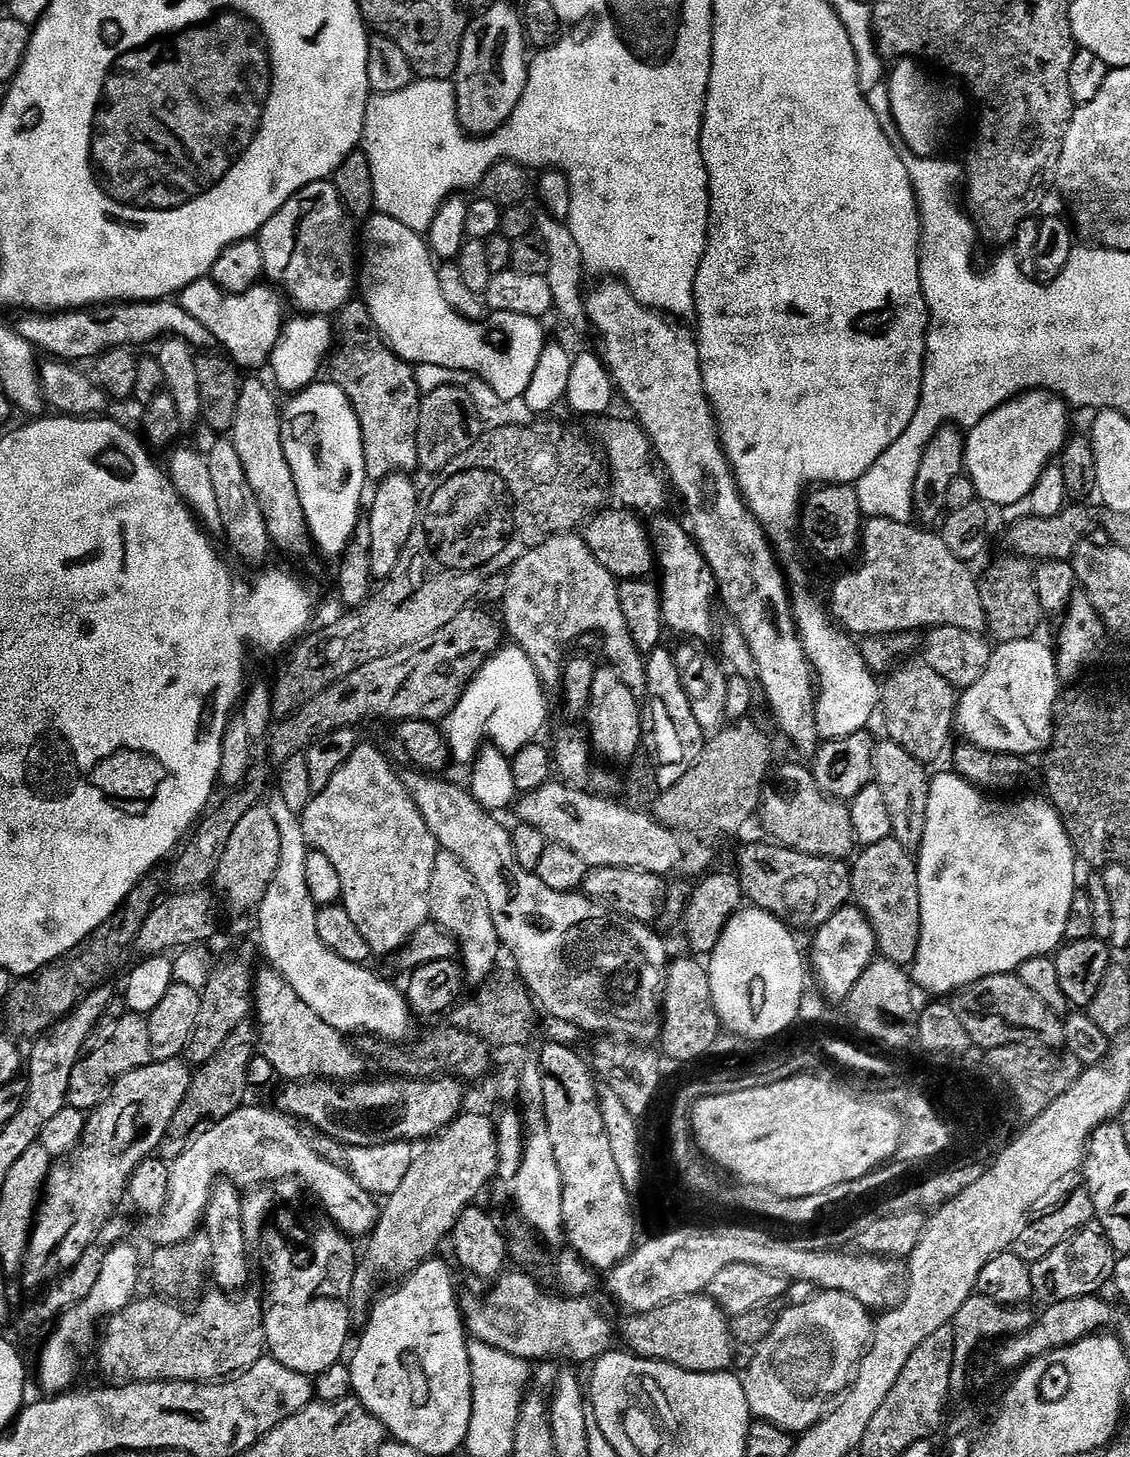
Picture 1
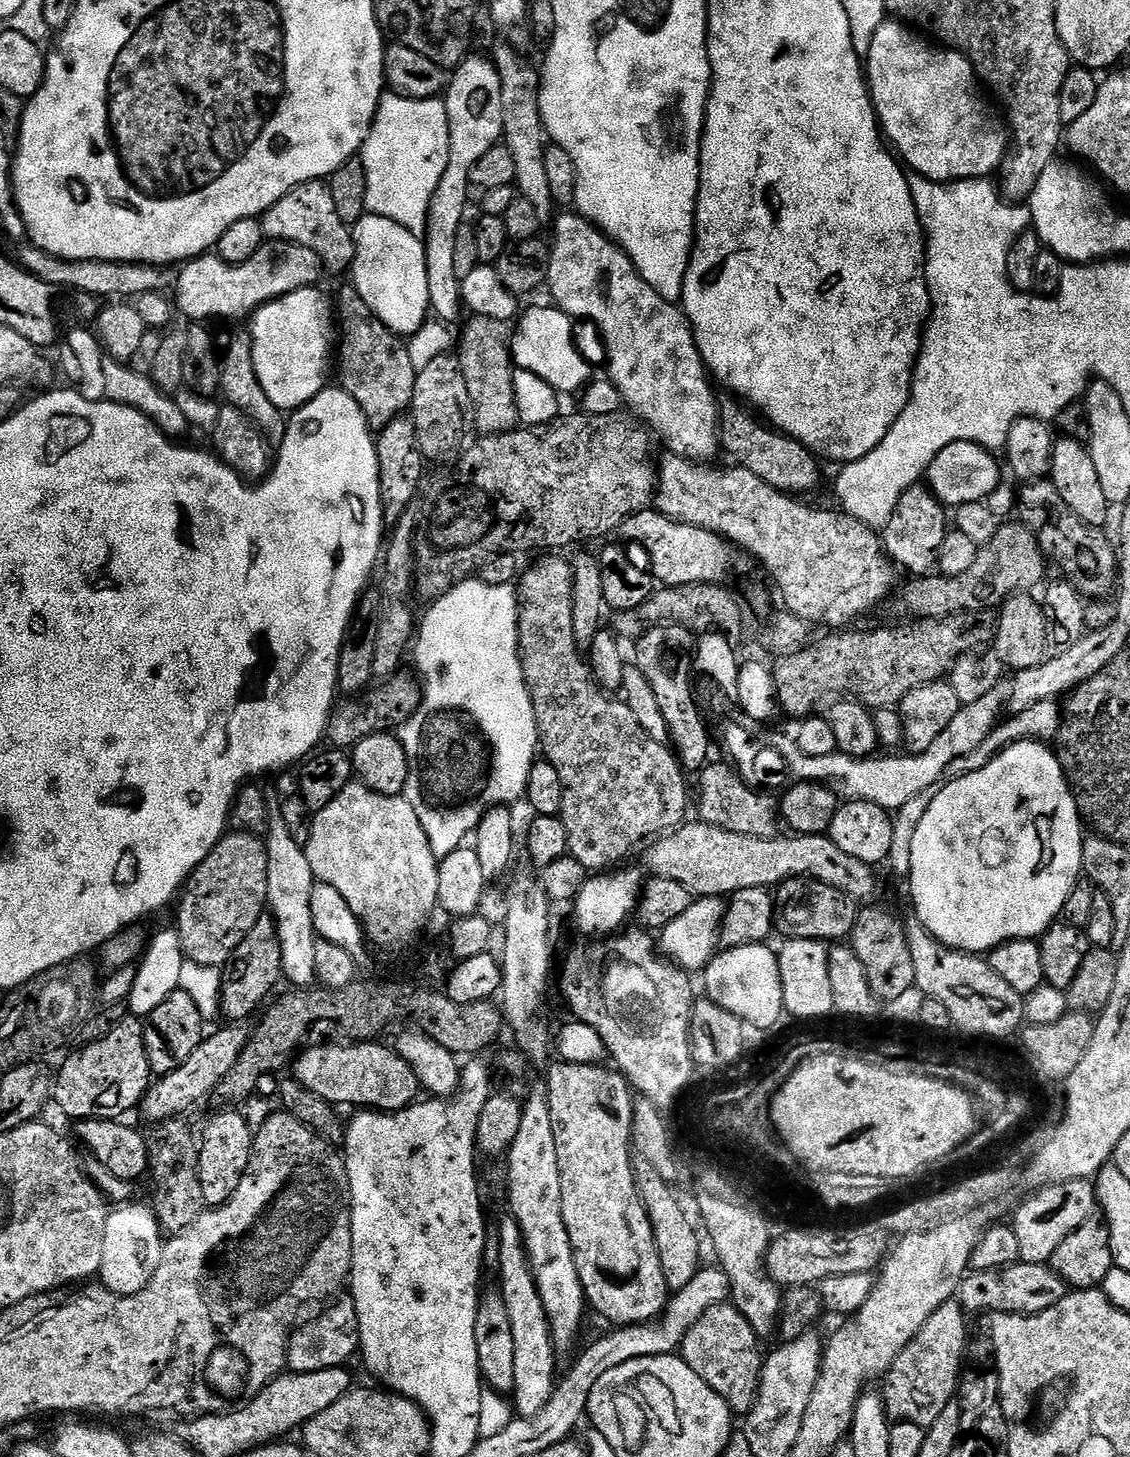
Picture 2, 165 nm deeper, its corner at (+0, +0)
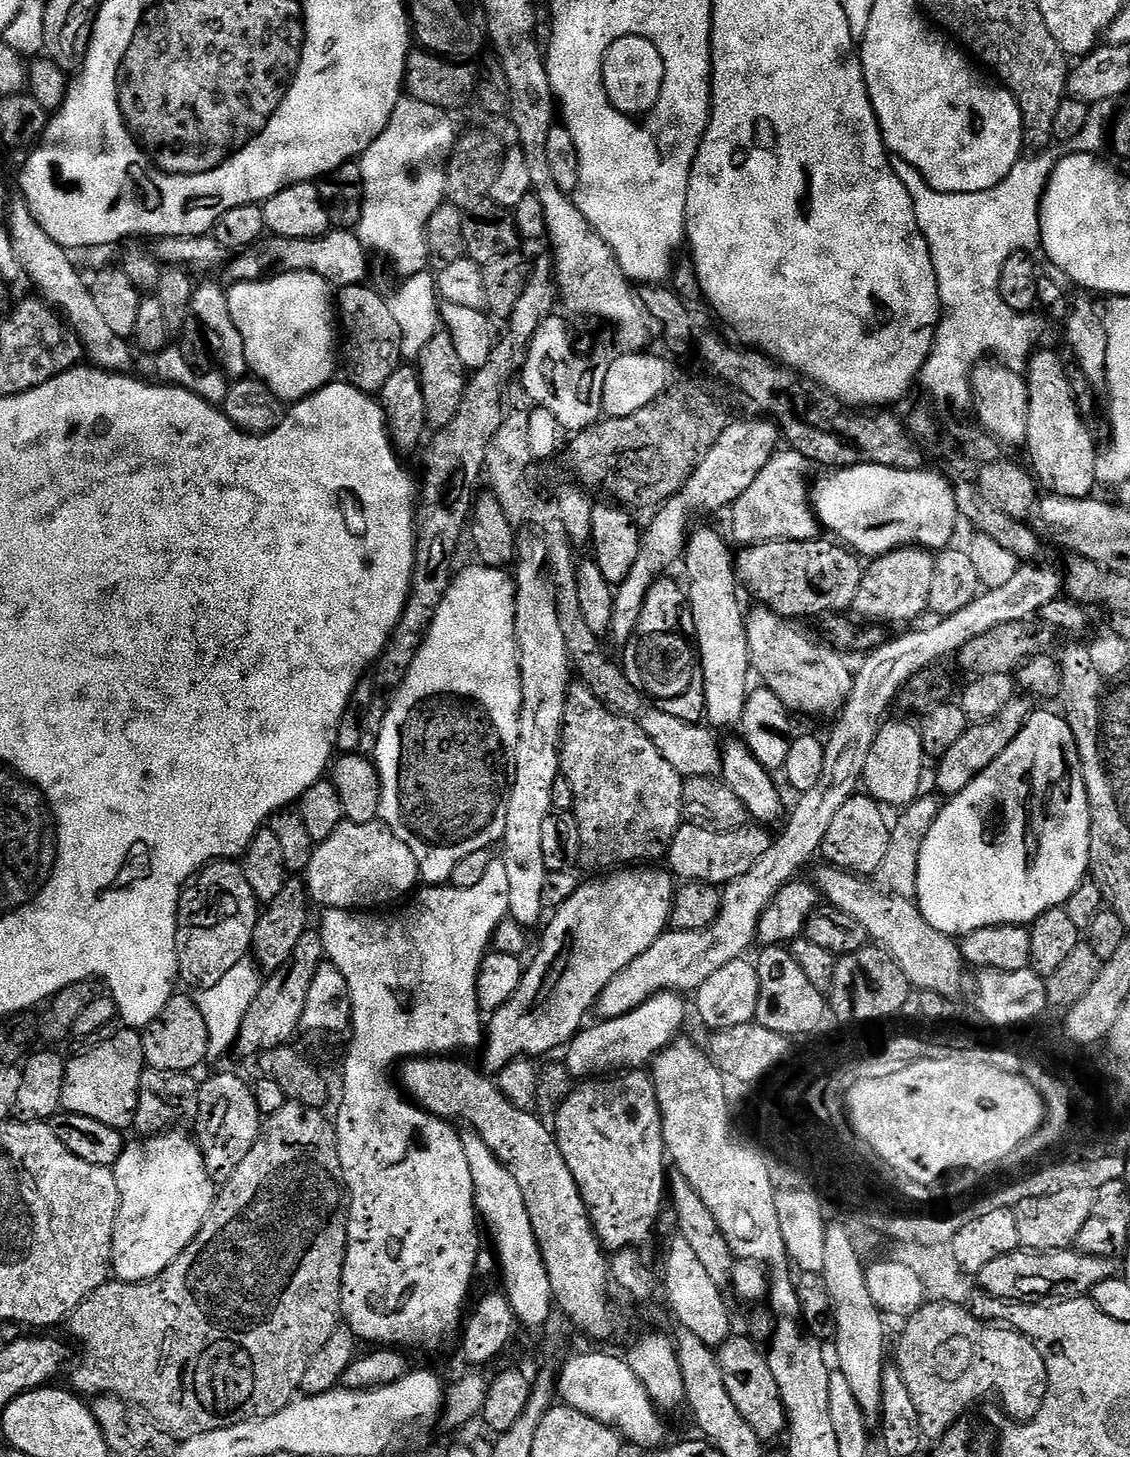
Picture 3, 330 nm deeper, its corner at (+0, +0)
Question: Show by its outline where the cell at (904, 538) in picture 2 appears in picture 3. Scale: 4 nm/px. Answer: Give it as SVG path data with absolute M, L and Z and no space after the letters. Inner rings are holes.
M919 546L895 548L885 556L875 557L865 567L858 594L854 594L851 611L857 612L861 621L875 622L880 626L911 625L911 620L916 620L923 612L929 611L930 585L934 579L935 561L936 557L929 549Z

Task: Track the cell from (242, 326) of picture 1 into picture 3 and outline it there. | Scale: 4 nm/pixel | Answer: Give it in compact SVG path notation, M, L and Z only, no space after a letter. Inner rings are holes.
M330 230L324 236L309 240L272 234L243 252L235 253L226 265L226 273L232 284L249 284L251 280L271 278L282 272L313 272L337 289L342 289L351 284L363 284L369 279L368 256L369 249L364 247L359 235L352 230Z

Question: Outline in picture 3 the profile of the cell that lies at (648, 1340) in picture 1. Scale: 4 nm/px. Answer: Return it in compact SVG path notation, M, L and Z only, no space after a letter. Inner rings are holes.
M733 1334L718 1349L718 1359L722 1370L722 1382L726 1382L726 1394L738 1406L738 1414L750 1422L750 1430L760 1436L761 1441L776 1440L785 1435L788 1426L788 1415L778 1390L778 1382L774 1382L774 1374L770 1374L767 1355L752 1340Z

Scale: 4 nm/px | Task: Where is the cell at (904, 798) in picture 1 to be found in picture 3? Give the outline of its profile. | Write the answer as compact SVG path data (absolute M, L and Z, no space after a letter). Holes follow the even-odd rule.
M756 606L753 612L749 611L746 616L748 625L748 659L751 667L761 676L763 687L769 688L790 710L796 708L805 712L808 716L831 716L835 717L848 700L853 682L853 669L848 669L848 664L843 655L837 649L827 643L815 640L807 636L800 628L795 628L795 623L789 622L785 617L765 606Z

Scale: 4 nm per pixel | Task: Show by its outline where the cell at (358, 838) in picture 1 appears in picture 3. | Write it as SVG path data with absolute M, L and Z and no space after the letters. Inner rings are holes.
M345 822L334 830L334 834L330 834L330 838L319 841L313 847L306 873L306 891L311 903L321 904L324 910L376 910L400 902L395 900L402 899L404 895L407 897L419 880L420 871L414 854L410 854L410 846L406 846L406 842L402 842L402 838L393 834L384 823Z

